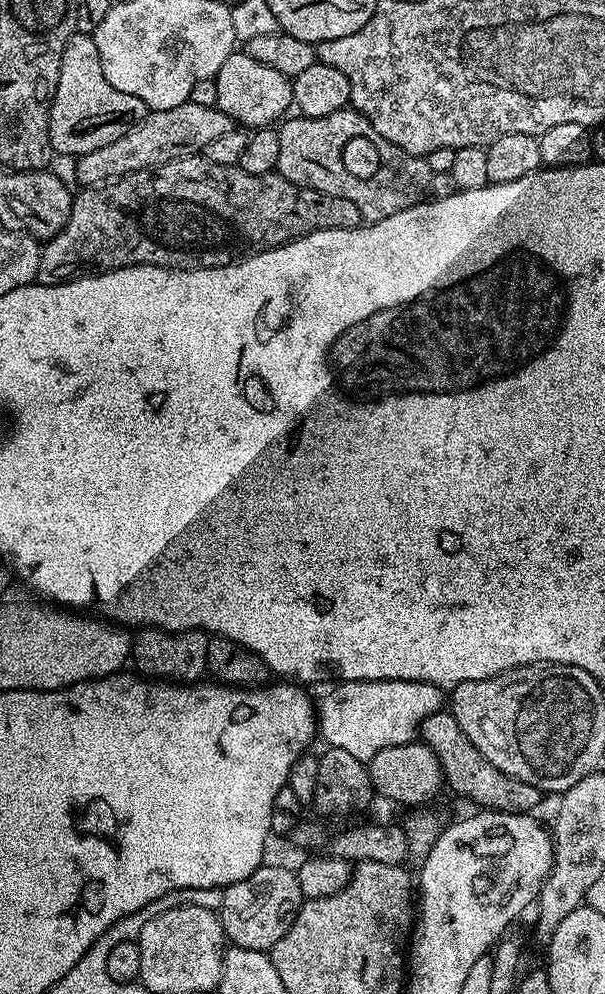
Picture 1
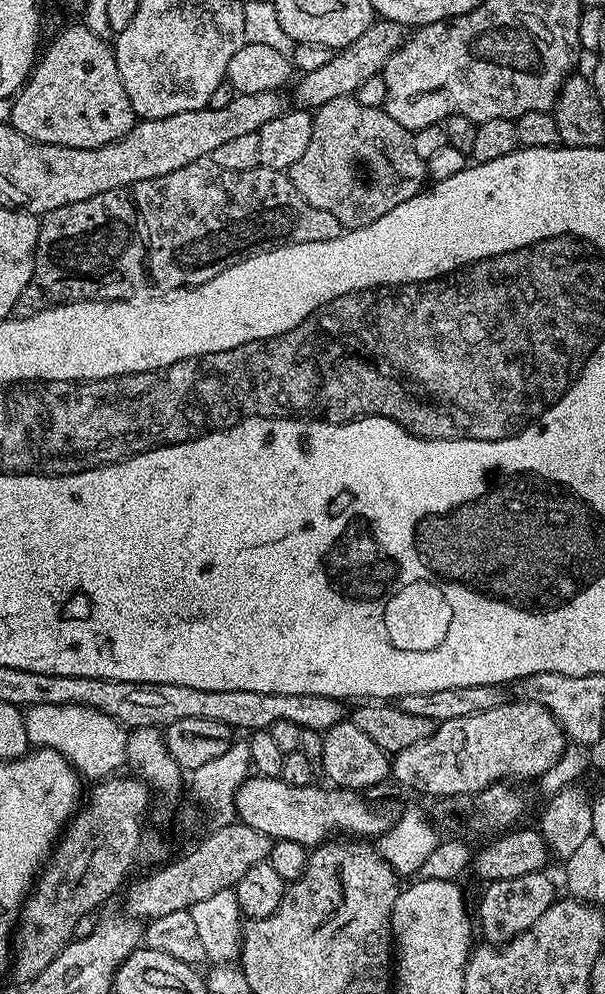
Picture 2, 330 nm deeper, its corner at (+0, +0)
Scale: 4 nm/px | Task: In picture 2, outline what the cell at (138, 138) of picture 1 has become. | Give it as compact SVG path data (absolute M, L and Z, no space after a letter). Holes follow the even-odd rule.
M377 19L362 34L362 38L354 38L350 46L339 49L319 70L310 70L303 73L295 81L296 84L296 101L299 107L305 110L315 110L320 108L326 102L334 102L334 98L351 96L356 93L358 86L366 82L366 78L374 78L381 75L384 67L390 62L390 58L398 49L404 45L406 39L405 25L386 20Z

